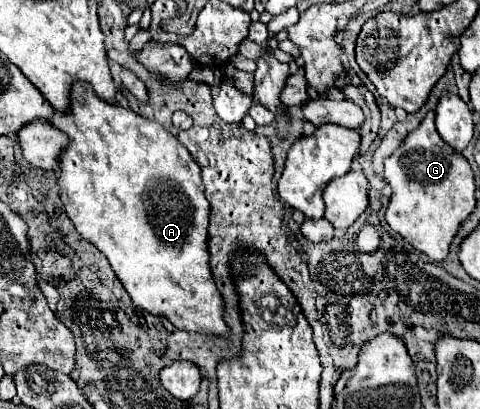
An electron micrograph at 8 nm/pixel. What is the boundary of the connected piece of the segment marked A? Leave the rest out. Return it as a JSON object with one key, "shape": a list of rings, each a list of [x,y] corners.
{"shape":[[[75,82],[73,88],[71,88],[71,110],[69,112],[57,112],[49,118],[49,124],[57,130],[61,130],[63,134],[67,134],[69,138],[69,144],[65,146],[65,150],[61,152],[59,156],[59,178],[57,178],[57,184],[59,184],[59,198],[61,202],[65,204],[65,212],[67,216],[71,218],[71,222],[75,224],[75,230],[81,234],[81,236],[87,236],[87,240],[99,248],[111,268],[115,270],[117,278],[121,280],[125,290],[128,292],[133,304],[141,310],[147,310],[151,314],[157,314],[157,316],[165,316],[173,326],[181,328],[181,330],[187,330],[187,332],[207,332],[207,334],[213,334],[213,336],[229,336],[229,328],[223,320],[223,298],[213,282],[213,276],[211,276],[211,268],[209,268],[209,252],[207,252],[207,228],[209,228],[209,202],[205,200],[205,194],[203,194],[203,182],[201,182],[201,168],[197,166],[197,162],[193,160],[193,156],[189,154],[189,150],[185,150],[185,146],[179,144],[179,140],[169,134],[163,126],[159,126],[157,122],[153,120],[147,120],[139,114],[135,114],[133,110],[129,108],[123,108],[119,104],[109,104],[105,102],[103,98],[99,98],[93,90],[91,90],[91,84],[85,84],[85,82]]]}

